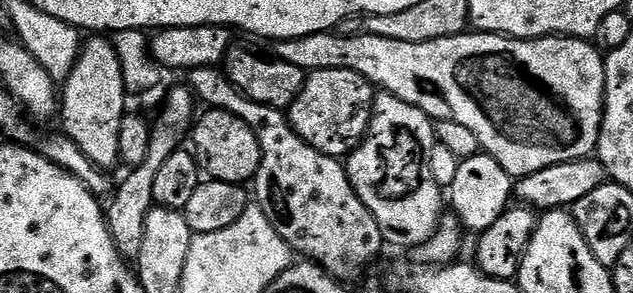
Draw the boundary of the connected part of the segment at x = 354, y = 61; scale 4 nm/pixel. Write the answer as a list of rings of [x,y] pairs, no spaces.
[[[320,31],[311,33],[307,37],[295,37],[294,39],[282,39],[276,44],[275,54],[283,61],[291,61],[291,65],[299,65],[306,73],[310,71],[322,71],[323,69],[351,69],[372,83],[374,88],[380,89],[386,95],[399,97],[399,101],[407,101],[407,105],[415,105],[423,113],[427,113],[430,119],[454,119],[459,125],[471,129],[475,137],[479,137],[479,145],[482,152],[499,161],[508,175],[514,180],[527,177],[531,173],[539,173],[539,169],[547,169],[547,165],[559,165],[563,161],[575,161],[576,159],[590,158],[597,150],[601,122],[603,121],[603,109],[605,108],[605,60],[602,52],[593,46],[587,39],[570,39],[564,35],[544,35],[542,39],[512,39],[509,35],[487,35],[484,33],[466,33],[455,37],[443,37],[435,41],[423,41],[412,43],[411,41],[395,41],[387,37],[375,37],[374,35],[343,35],[333,31]]]

